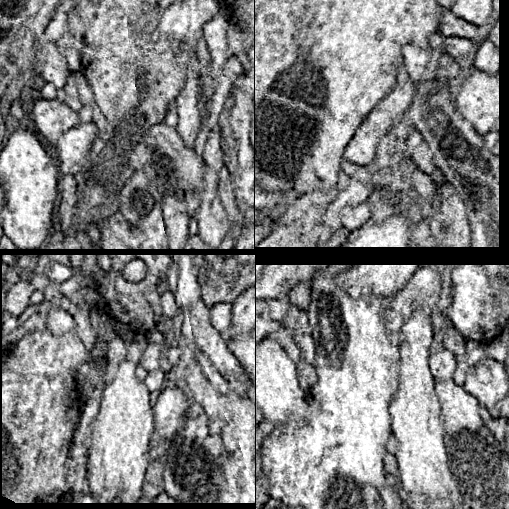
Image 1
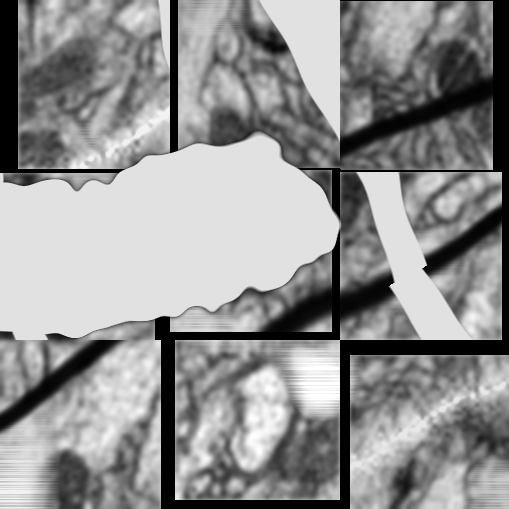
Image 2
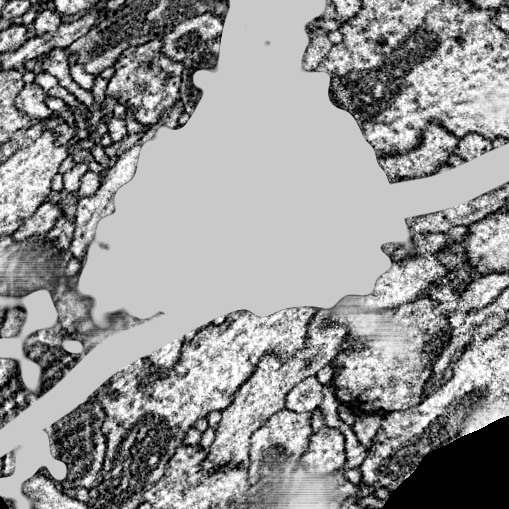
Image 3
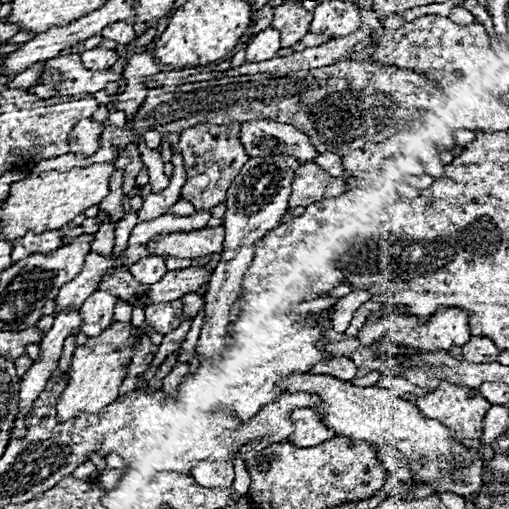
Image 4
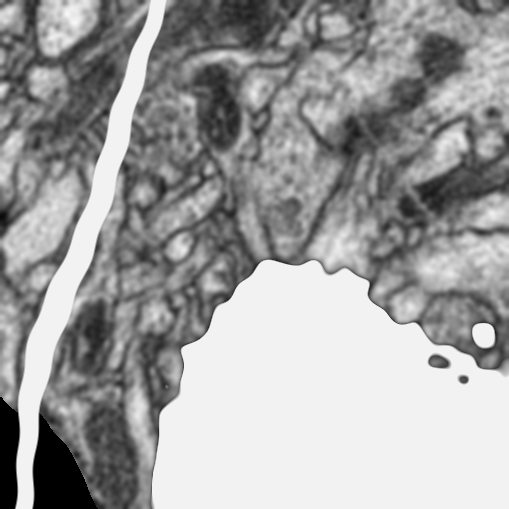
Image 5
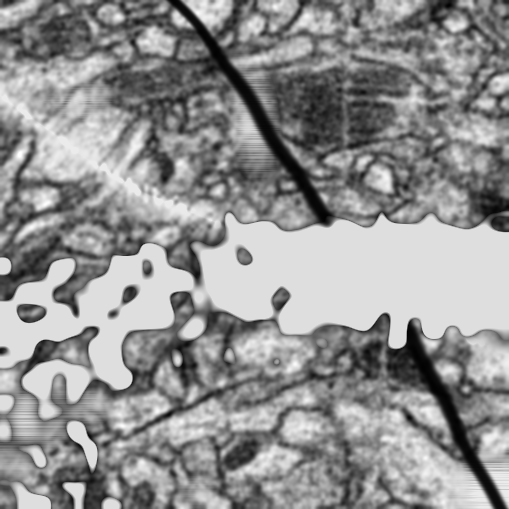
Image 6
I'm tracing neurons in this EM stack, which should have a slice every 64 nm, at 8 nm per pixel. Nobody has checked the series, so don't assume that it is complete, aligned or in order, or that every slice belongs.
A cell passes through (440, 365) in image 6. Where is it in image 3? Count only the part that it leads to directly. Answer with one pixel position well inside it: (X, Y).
(474, 147)

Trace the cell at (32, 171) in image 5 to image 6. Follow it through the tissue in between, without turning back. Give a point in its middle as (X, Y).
(63, 118)

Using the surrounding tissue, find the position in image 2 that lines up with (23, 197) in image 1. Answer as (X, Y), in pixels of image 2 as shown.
(258, 422)

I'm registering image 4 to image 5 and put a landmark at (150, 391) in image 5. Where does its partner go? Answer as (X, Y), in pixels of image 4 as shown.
(50, 379)

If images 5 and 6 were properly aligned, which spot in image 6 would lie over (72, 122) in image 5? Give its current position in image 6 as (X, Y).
(150, 87)

